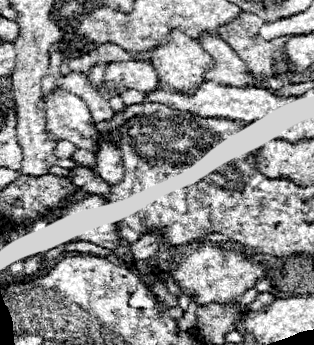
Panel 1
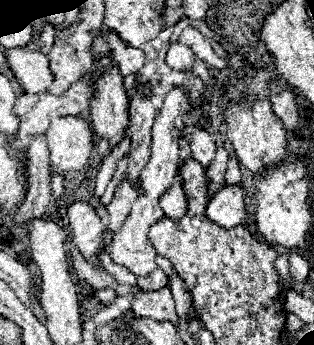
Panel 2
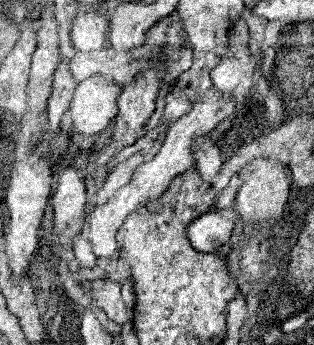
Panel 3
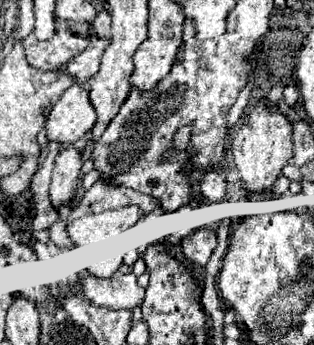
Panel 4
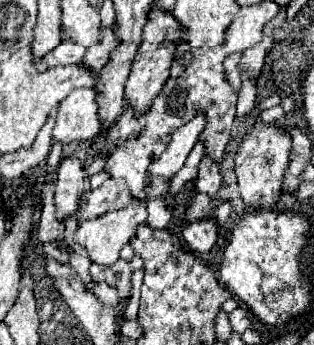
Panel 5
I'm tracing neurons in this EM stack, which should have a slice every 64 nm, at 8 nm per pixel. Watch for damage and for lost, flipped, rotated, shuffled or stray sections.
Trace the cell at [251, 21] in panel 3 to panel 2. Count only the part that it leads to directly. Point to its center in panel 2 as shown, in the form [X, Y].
[197, 7]

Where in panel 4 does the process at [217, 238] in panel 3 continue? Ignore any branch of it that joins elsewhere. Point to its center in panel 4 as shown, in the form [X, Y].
[199, 248]

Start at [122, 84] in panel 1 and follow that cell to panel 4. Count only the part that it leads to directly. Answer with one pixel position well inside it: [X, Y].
[65, 178]

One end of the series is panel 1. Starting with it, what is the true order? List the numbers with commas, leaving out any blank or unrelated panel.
1, 4, 5, 2, 3

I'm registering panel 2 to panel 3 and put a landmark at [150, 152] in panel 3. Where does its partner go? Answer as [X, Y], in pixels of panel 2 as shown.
[142, 157]

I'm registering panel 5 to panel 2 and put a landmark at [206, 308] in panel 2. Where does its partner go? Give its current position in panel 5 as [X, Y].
[145, 316]

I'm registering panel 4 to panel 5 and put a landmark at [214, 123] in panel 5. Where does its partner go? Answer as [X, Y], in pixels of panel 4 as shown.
[213, 119]

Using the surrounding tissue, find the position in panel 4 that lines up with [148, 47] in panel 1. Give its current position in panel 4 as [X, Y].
[39, 152]

